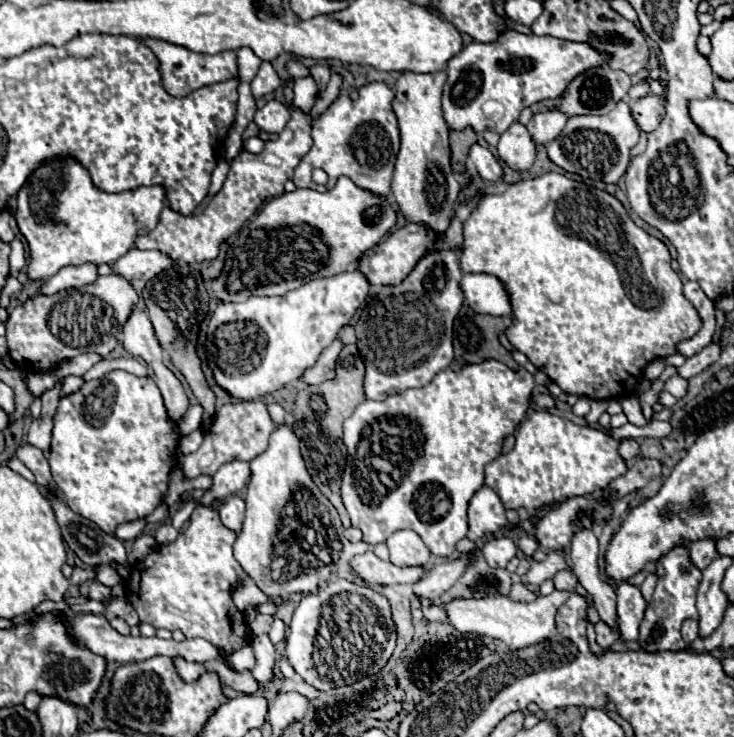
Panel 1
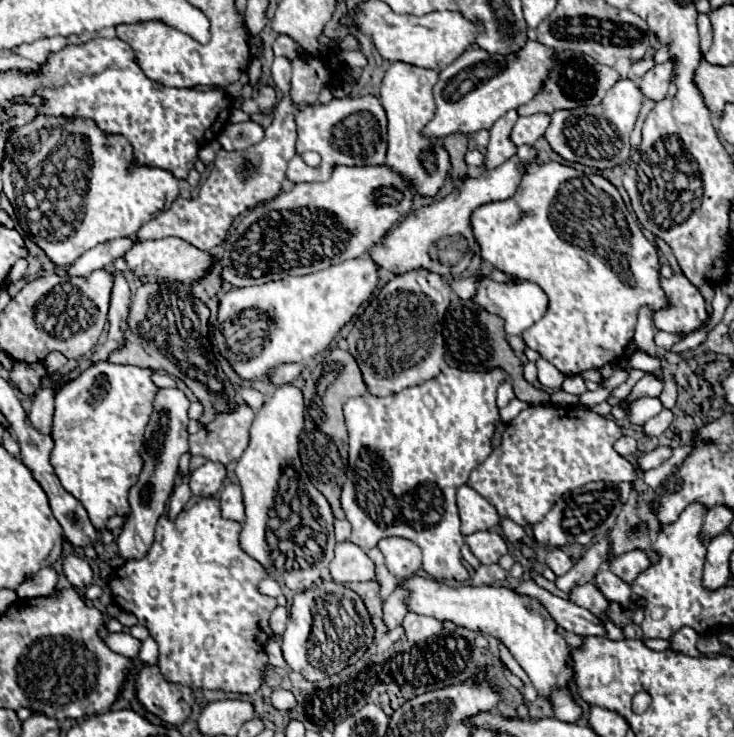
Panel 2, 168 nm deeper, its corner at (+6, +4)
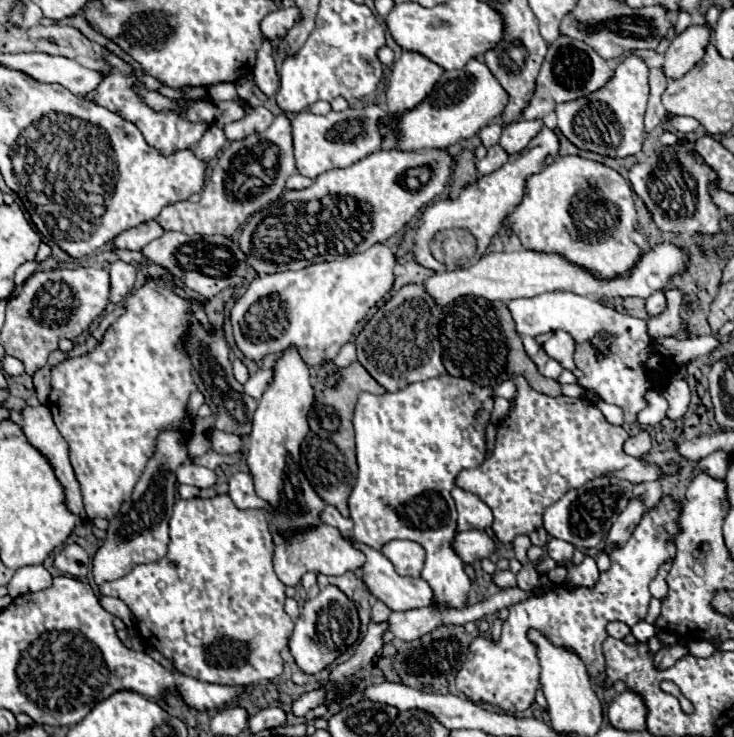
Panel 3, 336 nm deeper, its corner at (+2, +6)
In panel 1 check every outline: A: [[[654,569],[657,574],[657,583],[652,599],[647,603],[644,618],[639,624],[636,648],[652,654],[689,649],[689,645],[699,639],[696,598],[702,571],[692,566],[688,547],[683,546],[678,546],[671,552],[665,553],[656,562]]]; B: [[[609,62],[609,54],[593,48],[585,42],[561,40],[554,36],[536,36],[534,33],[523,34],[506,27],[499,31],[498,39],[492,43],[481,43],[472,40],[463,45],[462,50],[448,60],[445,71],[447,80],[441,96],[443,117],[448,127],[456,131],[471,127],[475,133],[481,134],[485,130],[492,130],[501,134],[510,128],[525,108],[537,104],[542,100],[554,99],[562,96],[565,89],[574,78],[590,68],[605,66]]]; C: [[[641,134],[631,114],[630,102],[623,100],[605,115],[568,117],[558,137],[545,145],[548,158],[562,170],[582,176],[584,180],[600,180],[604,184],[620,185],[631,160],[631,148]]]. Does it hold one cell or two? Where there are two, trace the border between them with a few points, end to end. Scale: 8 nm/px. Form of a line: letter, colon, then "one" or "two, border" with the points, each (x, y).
A: two, border (697, 621), (687, 618), (680, 625), (681, 638), (688, 645)
B: one
C: one

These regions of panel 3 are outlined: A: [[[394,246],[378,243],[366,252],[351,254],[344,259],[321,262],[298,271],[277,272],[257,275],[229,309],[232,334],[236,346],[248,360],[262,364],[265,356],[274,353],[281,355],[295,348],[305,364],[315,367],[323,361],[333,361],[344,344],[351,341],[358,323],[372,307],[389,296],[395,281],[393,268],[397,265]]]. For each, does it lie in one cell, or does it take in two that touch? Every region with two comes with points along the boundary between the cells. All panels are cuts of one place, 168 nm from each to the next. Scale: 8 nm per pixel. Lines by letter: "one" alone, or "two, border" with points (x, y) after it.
A: one

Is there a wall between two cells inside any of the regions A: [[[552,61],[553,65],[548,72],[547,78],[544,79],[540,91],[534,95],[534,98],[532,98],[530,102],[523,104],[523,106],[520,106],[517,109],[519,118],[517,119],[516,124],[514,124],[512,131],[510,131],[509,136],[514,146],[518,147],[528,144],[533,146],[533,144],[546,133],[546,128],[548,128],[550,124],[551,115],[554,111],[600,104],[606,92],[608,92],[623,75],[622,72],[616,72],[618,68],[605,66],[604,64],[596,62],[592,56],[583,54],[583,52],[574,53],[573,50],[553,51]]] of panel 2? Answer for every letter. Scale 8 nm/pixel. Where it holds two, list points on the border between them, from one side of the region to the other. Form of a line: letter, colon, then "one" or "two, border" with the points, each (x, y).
A: two, border (550, 115), (538, 112), (519, 116)

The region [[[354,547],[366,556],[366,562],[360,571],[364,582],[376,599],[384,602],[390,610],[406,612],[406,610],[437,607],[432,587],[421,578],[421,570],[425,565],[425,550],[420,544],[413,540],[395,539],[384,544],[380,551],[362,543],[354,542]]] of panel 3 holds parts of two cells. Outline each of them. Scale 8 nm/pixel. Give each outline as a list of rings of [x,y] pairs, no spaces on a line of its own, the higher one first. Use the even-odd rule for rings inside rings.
[[[395,539],[384,544],[382,552],[401,576],[421,577],[425,565],[425,550],[413,540]]]
[[[355,543],[354,547],[361,550],[366,556],[366,562],[361,568],[363,580],[366,582],[368,589],[377,600],[384,602],[388,608],[396,612],[406,612],[406,610],[425,609],[428,607],[437,607],[437,599],[434,599],[434,591],[428,585],[426,580],[415,576],[401,576],[397,574],[392,562],[379,552],[379,550],[371,549],[362,543]]]

